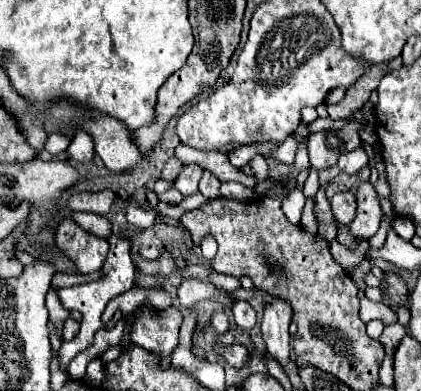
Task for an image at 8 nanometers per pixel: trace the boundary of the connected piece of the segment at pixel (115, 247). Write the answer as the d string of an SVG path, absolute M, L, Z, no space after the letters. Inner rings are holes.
M111 234L109 238L109 252L107 252L107 258L103 262L103 268L101 268L101 278L99 280L93 280L93 282L85 282L85 284L75 284L75 286L69 286L69 288L63 288L63 290L57 290L57 296L63 304L63 308L67 310L79 310L83 314L83 320L81 320L81 330L77 334L77 338L73 338L71 342L65 342L63 348L61 348L61 358L63 358L63 364L65 368L69 366L71 358L75 358L77 352L85 350L87 346L91 346L93 342L93 334L103 326L101 322L101 314L107 306L107 302L127 290L131 290L133 286L133 260L131 260L131 242L127 240L121 240L117 238L115 234Z

